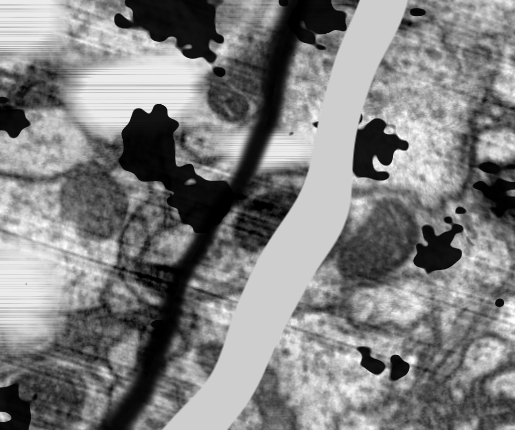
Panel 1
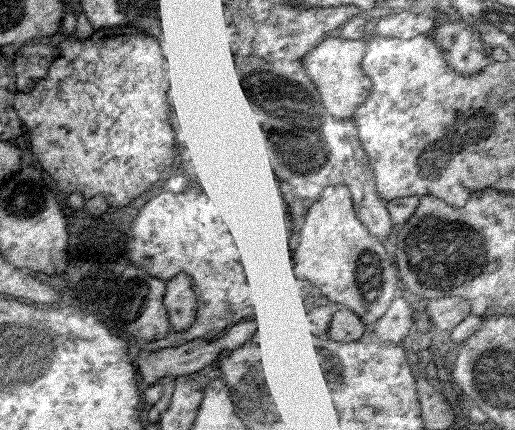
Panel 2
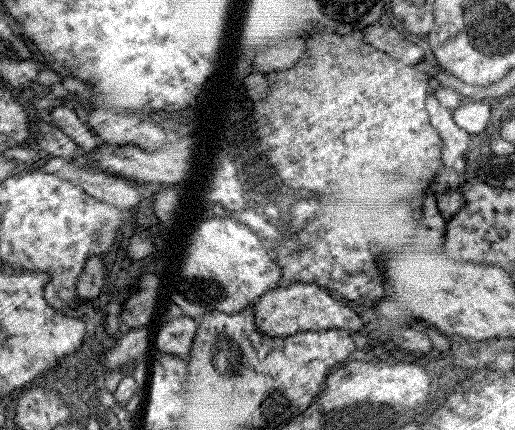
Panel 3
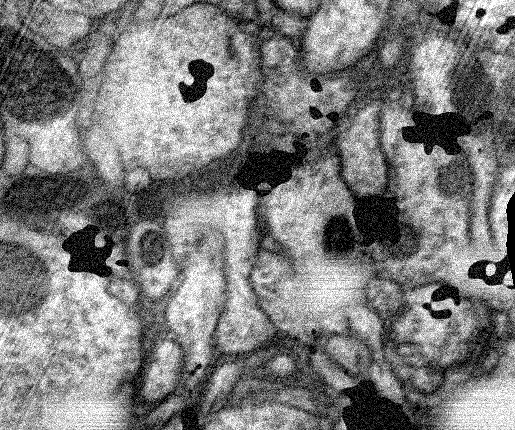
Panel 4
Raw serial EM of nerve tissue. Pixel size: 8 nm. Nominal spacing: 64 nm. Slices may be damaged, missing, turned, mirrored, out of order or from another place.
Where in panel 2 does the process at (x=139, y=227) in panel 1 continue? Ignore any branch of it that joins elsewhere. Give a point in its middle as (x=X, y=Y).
(x=345, y=326)

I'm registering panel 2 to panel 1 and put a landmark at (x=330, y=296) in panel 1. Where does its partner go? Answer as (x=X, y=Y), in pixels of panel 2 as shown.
(x=341, y=121)

